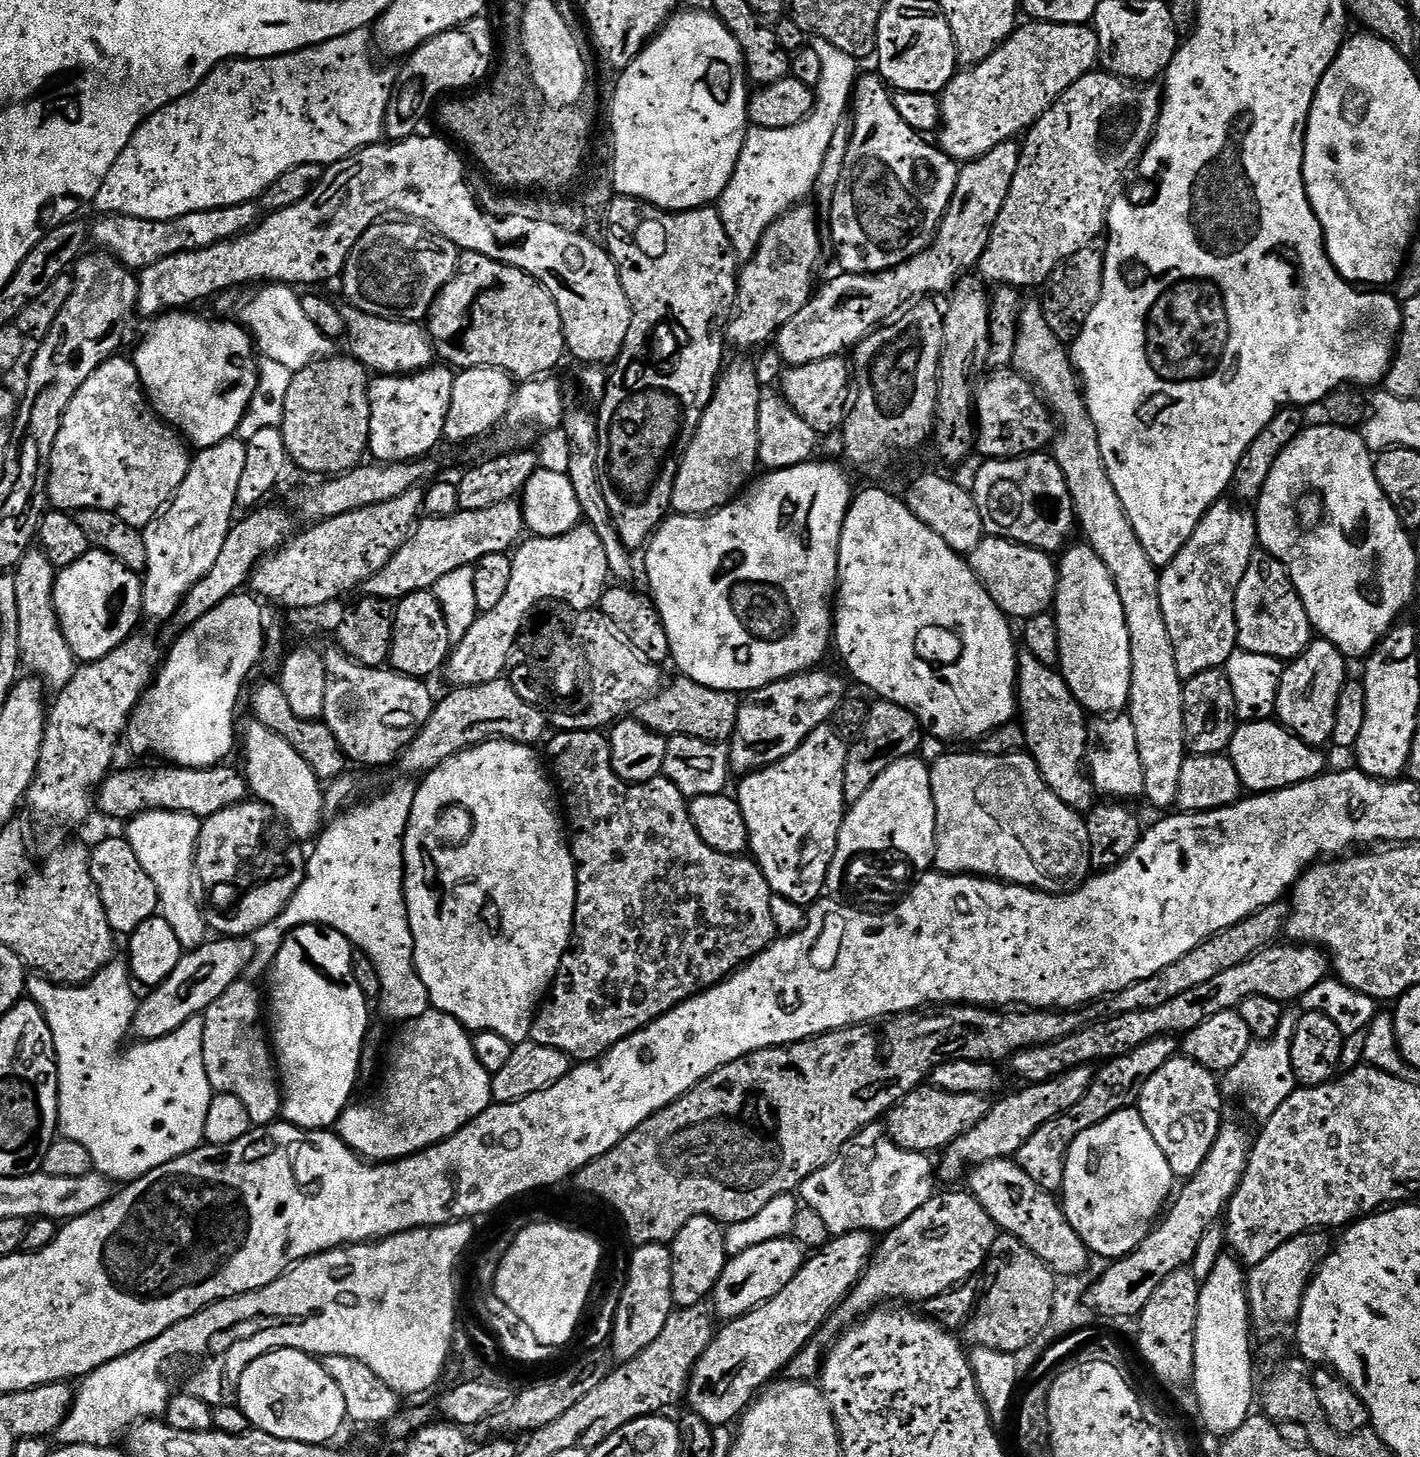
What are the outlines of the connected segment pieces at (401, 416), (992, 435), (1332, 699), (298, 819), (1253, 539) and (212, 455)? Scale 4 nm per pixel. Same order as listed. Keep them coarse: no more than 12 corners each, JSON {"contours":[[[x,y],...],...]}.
{"contours":[[[453,369],[368,385],[371,459],[405,464],[444,440]],[[1019,372],[976,393],[975,451],[1043,453],[1057,421]],[[1313,639],[1283,669],[1276,713],[1323,749],[1350,673],[1328,640]],[[243,725],[249,791],[298,839],[319,837],[323,783],[285,739]],[[1221,498],[1160,573],[1180,679],[1223,669],[1256,513]],[[247,443],[201,448],[142,530],[143,615],[169,620],[222,554]]]}

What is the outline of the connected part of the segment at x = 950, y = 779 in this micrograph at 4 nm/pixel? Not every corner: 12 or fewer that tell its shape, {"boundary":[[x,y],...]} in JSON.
{"boundary":[[1023,751],[931,761],[935,871],[1053,894],[1085,817]]}

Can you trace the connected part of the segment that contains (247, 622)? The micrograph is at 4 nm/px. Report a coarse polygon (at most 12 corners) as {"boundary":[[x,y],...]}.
{"boundary":[[261,601],[187,625],[128,721],[134,751],[215,768],[266,639]]}

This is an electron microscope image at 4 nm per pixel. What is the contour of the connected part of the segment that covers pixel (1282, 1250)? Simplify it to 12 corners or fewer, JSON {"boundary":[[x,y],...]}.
{"boundary":[[1327,1231],[1290,1238],[1246,1272],[1248,1315],[1268,1332],[1295,1325],[1333,1250]]}

